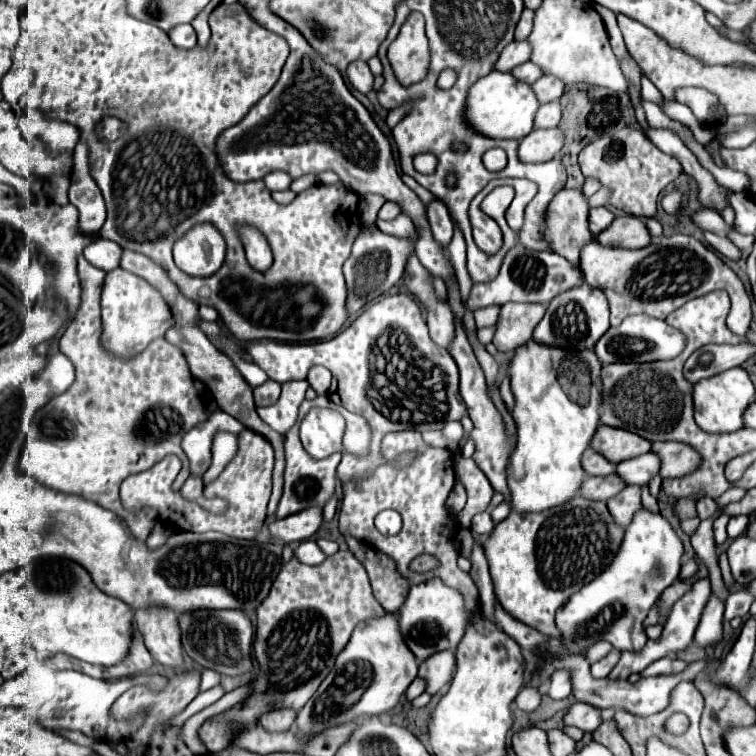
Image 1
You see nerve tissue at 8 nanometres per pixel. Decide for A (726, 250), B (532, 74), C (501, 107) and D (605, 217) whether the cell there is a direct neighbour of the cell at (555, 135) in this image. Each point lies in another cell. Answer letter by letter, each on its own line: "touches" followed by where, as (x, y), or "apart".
A: apart
B: apart
C: touches (525, 136)
D: apart

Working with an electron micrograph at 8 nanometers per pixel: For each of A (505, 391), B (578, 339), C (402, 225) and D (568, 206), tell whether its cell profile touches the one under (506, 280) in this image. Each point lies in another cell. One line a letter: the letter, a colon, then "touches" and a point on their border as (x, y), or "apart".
A: apart
B: touches (563, 292)
C: apart
D: touches (564, 257)

